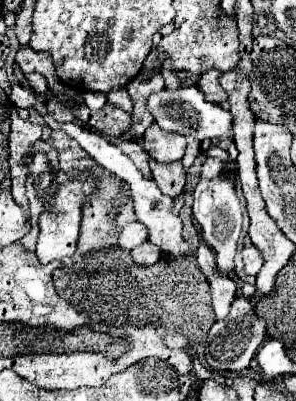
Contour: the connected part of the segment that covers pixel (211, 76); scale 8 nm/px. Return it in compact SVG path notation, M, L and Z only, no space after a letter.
M211 69L211 71L203 73L201 79L199 79L199 83L197 83L197 87L205 95L205 99L209 99L209 103L217 103L217 105L221 105L223 101L227 101L227 93L219 85L219 77L221 77L221 73L215 71L215 69Z

